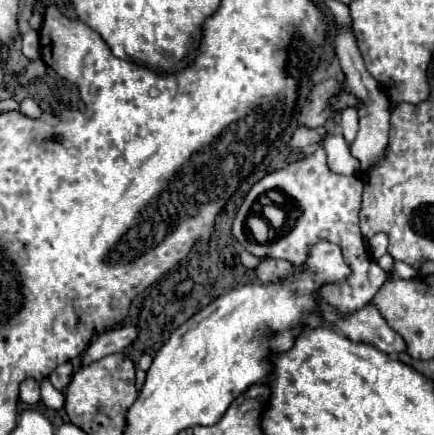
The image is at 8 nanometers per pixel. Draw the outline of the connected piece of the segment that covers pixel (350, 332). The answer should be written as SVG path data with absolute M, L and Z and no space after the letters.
M322 303L320 313L324 319L332 321L336 325L336 329L342 331L352 341L368 343L388 355L406 351L404 339L384 321L380 311L372 305L366 305L364 309L348 315L348 317L340 317L330 305Z

